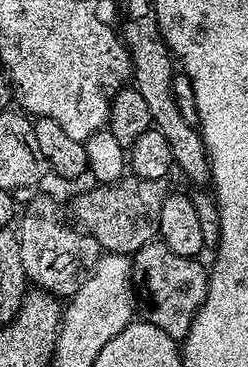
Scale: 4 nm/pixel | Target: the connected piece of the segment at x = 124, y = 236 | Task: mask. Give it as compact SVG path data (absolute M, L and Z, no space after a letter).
M126 175L120 181L113 182L112 185L98 184L93 188L97 189L91 190L90 193L81 193L74 199L74 219L72 218L72 220L84 232L91 234L100 243L105 253L132 255L140 251L148 241L152 241L158 236L159 210L163 207L163 199L167 192L165 181L152 181L151 179Z

